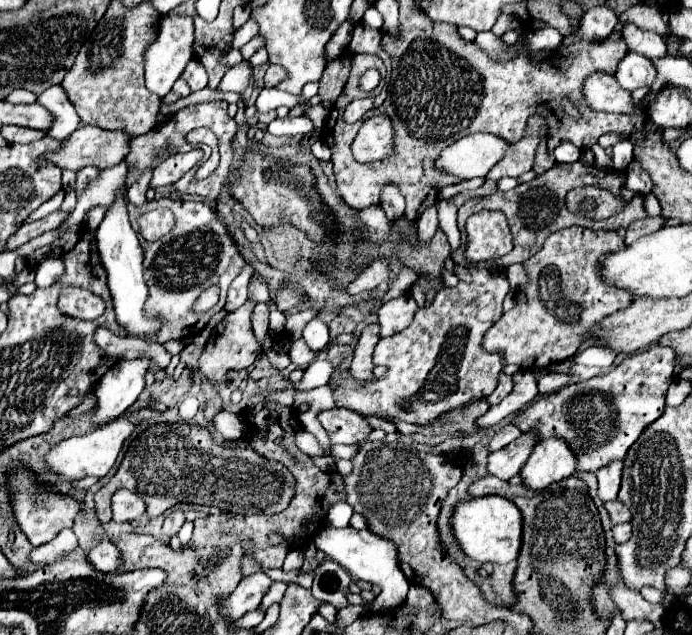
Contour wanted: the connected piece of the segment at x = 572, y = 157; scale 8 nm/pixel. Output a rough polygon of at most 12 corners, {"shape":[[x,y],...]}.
{"shape":[[561,142],[553,154],[556,162],[575,162],[581,150]]}

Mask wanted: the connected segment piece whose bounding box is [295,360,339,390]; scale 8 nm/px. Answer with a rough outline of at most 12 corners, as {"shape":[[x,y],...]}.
{"shape":[[315,360],[295,390],[311,390],[329,382],[339,364]]}

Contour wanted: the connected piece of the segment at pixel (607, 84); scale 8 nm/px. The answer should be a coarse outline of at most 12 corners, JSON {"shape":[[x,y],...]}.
{"shape":[[613,74],[585,78],[583,100],[595,112],[631,114],[631,94]]}

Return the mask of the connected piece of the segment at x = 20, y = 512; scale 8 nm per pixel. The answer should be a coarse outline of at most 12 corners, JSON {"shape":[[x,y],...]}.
{"shape":[[25,464],[7,472],[15,522],[33,546],[73,528],[81,502]]}

